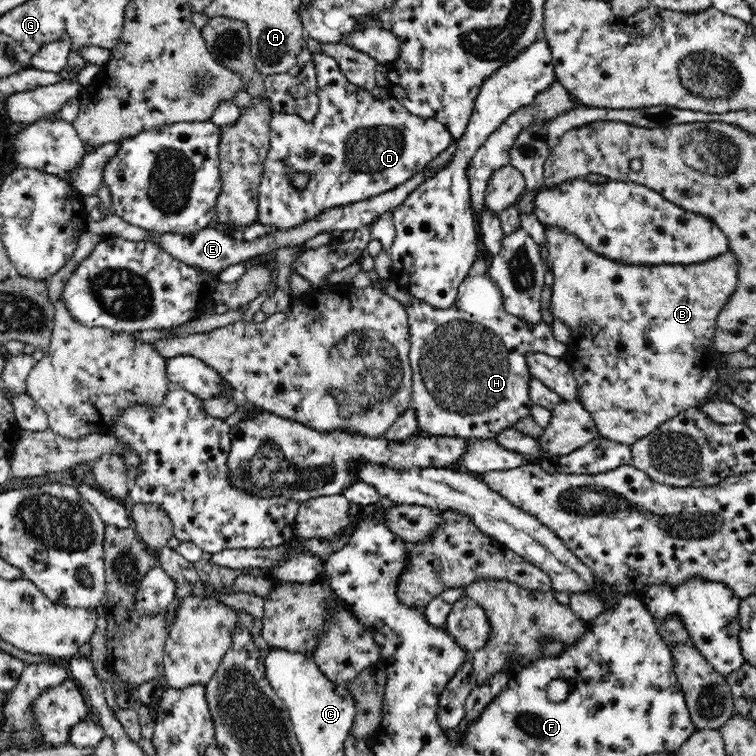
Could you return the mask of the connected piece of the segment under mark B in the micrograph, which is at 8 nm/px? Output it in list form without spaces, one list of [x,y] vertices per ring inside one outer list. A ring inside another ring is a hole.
[[[544,226],[547,238],[547,251],[550,268],[553,271],[554,282],[551,286],[552,294],[550,298],[550,312],[554,321],[560,321],[568,326],[571,331],[571,341],[569,343],[569,354],[565,361],[574,374],[578,383],[578,402],[584,405],[584,409],[592,415],[592,420],[598,427],[599,437],[615,441],[622,445],[631,446],[640,438],[644,438],[650,432],[654,432],[660,424],[670,420],[676,414],[688,410],[692,407],[700,407],[706,401],[706,396],[712,390],[714,380],[710,378],[710,370],[716,369],[717,350],[713,341],[715,338],[716,322],[718,316],[728,299],[738,284],[738,259],[732,251],[728,250],[724,254],[716,255],[710,260],[694,264],[661,264],[661,265],[634,265],[620,264],[615,260],[610,260],[605,256],[600,256],[592,252],[577,236],[568,234],[561,228],[555,226]]]

